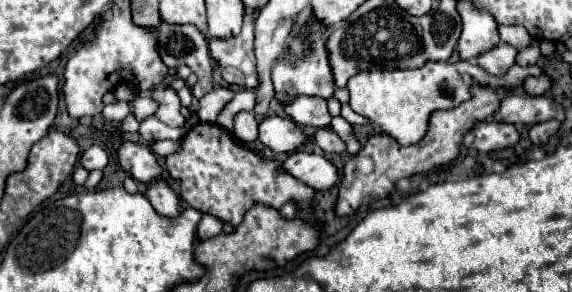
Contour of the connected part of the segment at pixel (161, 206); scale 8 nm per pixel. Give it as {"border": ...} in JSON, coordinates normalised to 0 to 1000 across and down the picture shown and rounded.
{"border":[[[266,620],[259,634],[259,654],[255,654],[255,675],[259,688],[266,695],[269,723],[276,736],[287,736],[287,743],[308,743],[315,729],[315,688],[308,675],[308,661],[290,634],[290,620]]]}

